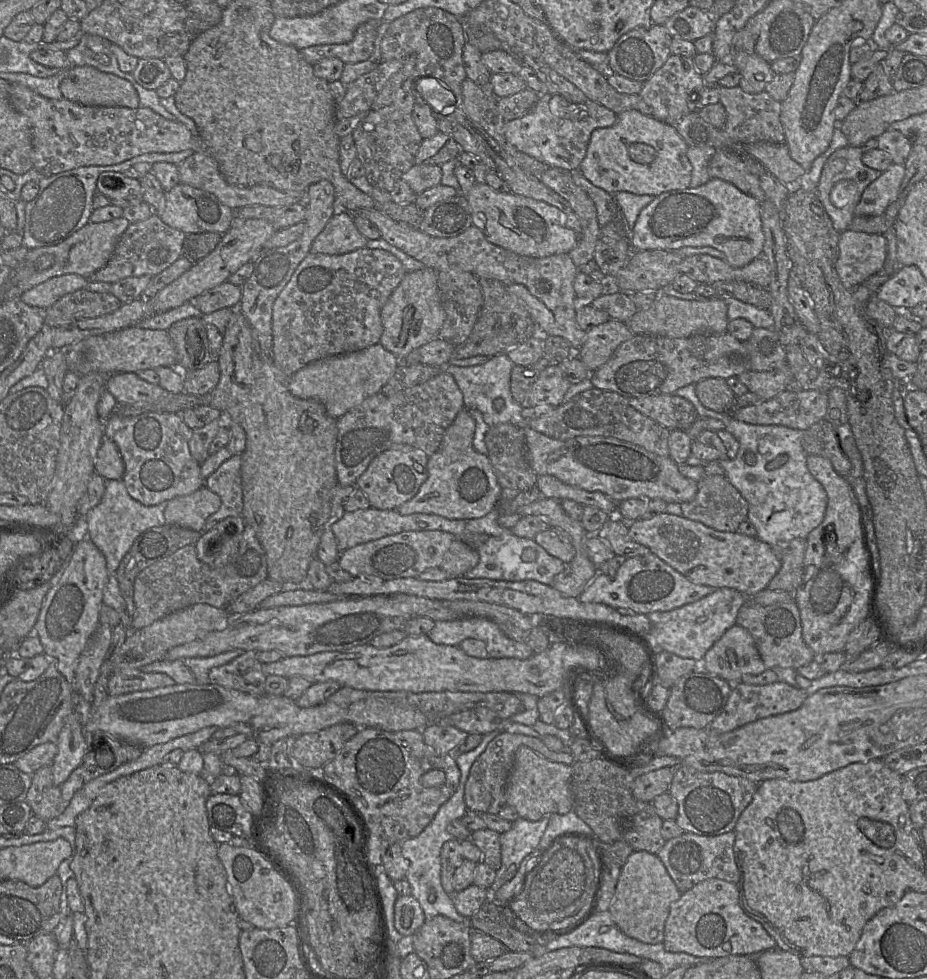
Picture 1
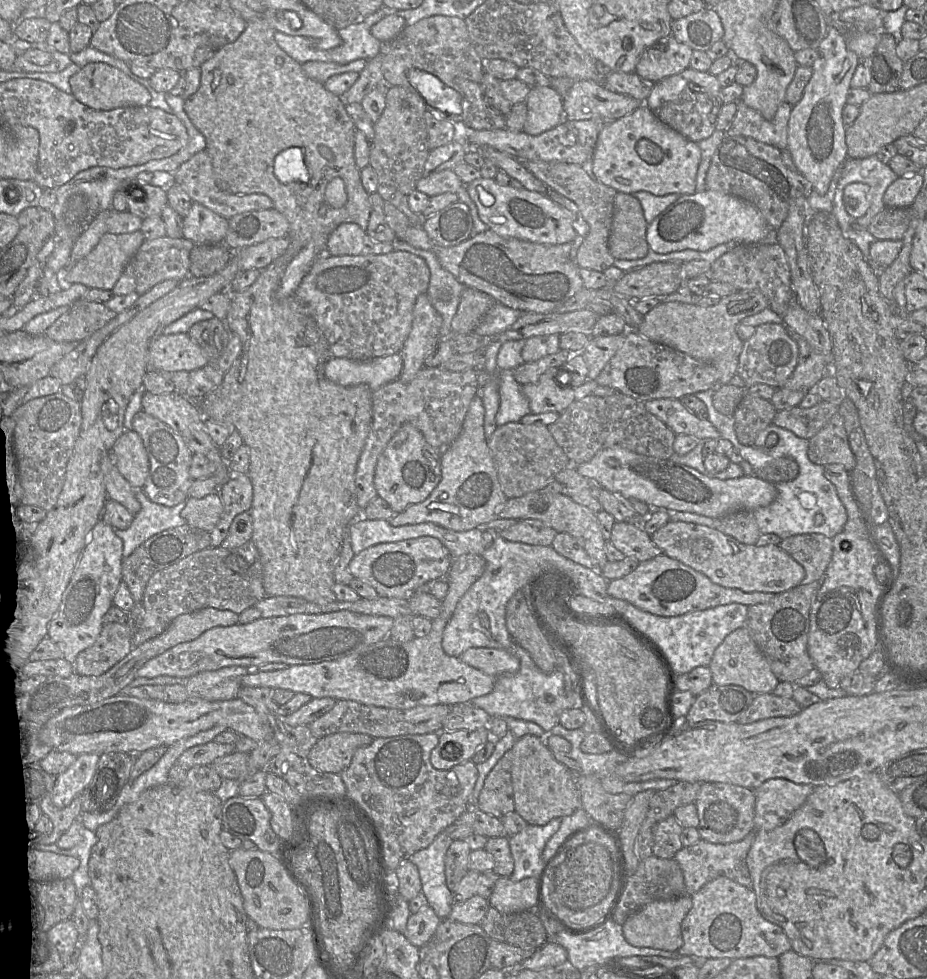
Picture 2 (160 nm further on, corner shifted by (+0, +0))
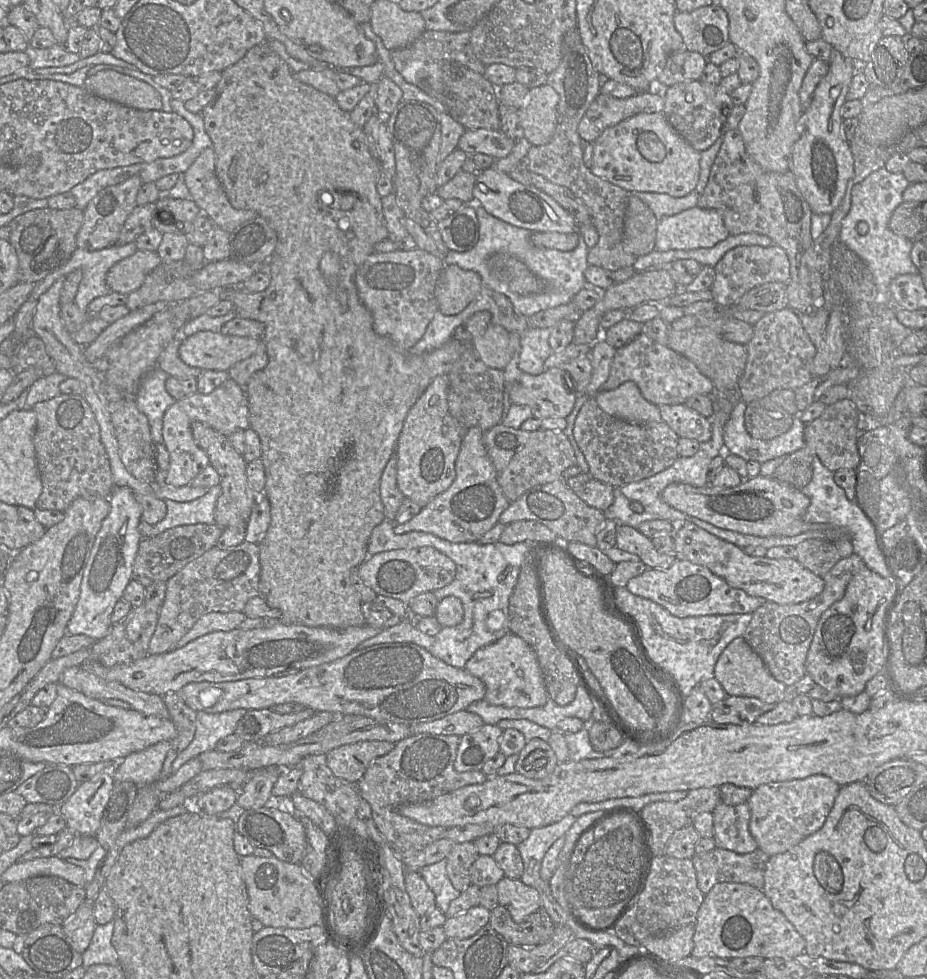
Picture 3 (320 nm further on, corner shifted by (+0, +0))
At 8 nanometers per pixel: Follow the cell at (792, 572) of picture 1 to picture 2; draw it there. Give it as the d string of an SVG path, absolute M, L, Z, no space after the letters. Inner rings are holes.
M799 534L783 539L779 547L805 570L801 584L820 581L832 558L833 542L822 534Z

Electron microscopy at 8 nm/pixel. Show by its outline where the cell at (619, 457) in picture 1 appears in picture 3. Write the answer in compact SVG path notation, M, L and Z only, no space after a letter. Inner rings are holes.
M758 475L733 488L719 488L711 484L695 487L689 484L672 483L663 490L662 498L669 506L690 517L741 534L759 537L796 536L808 531L830 530L840 536L833 542L840 556L847 558L854 554L852 542L845 530L805 521L810 499L801 490L781 483L772 477Z

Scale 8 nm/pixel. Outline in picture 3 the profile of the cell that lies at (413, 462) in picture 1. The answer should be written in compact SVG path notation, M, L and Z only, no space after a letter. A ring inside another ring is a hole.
M448 375L435 377L409 410L399 434L396 445L397 486L406 499L420 507L426 506L435 496L449 488L455 479L455 461L466 428L463 423L453 418L448 409Z

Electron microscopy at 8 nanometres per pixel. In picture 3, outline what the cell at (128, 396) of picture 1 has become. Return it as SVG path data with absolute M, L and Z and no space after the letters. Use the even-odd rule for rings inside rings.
M195 421L191 424L192 434L196 444L203 449L211 465L220 476L219 486L221 494L217 499L215 508L215 524L221 529L237 525L239 522L247 522L256 502L256 493L251 489L246 477L247 462L241 454L232 446L229 439L209 427L208 425Z

